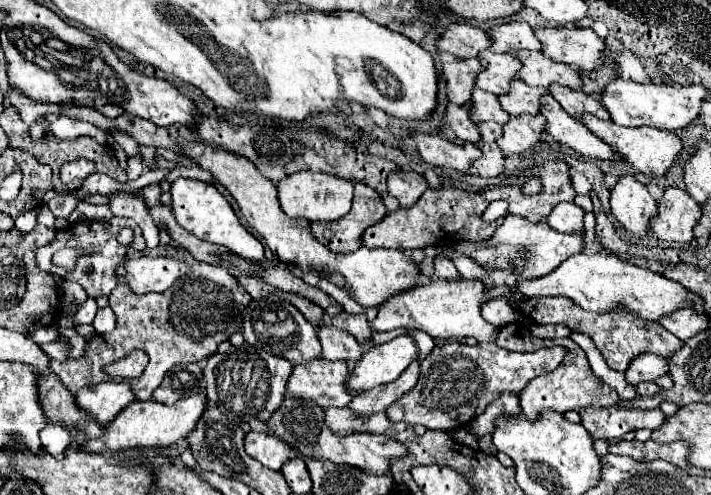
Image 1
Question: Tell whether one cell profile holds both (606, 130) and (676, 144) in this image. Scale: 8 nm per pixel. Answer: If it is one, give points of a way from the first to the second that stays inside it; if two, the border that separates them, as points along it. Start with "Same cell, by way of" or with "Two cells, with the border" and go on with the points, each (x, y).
Same cell, by way of (610, 128), (638, 138)

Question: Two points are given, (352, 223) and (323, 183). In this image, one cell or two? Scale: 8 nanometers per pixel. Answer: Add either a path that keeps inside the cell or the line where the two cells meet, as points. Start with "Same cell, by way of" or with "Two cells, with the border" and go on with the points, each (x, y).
Two cells, with the border (310, 222), (330, 222), (345, 217), (350, 212), (352, 206), (354, 183)

